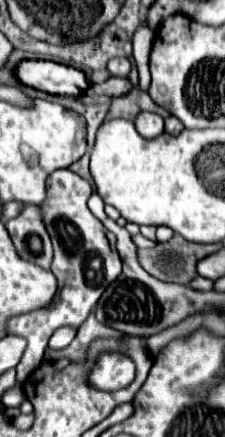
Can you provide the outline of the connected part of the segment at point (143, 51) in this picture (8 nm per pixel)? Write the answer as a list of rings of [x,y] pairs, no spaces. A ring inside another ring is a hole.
[[[143,22],[139,26],[139,30],[133,36],[133,58],[137,62],[137,70],[139,70],[139,88],[147,90],[149,88],[149,52],[153,46],[153,30],[149,30],[149,24]]]

